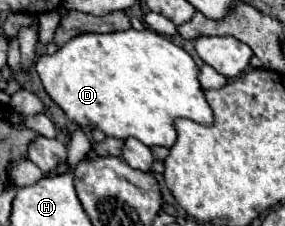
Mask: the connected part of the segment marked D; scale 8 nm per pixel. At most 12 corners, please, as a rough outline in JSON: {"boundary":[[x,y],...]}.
{"boundary":[[152,29],[84,33],[36,73],[82,129],[176,143],[212,123],[194,59]]}

